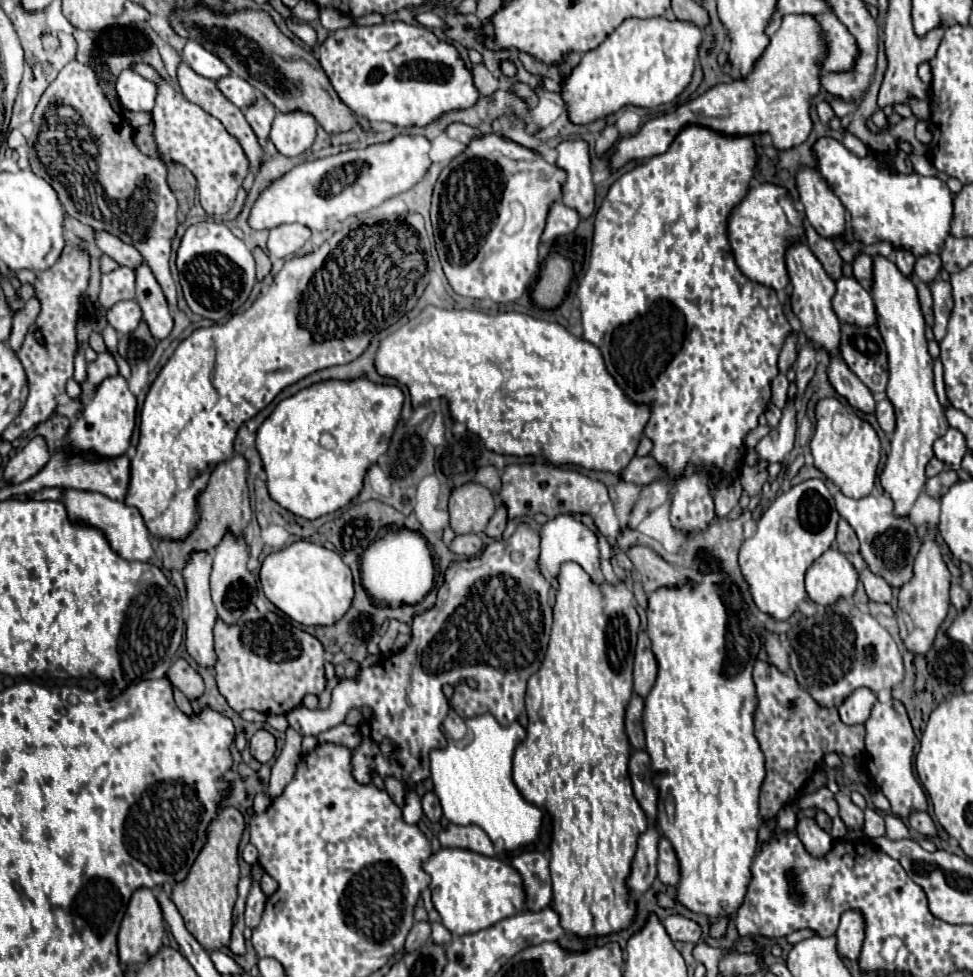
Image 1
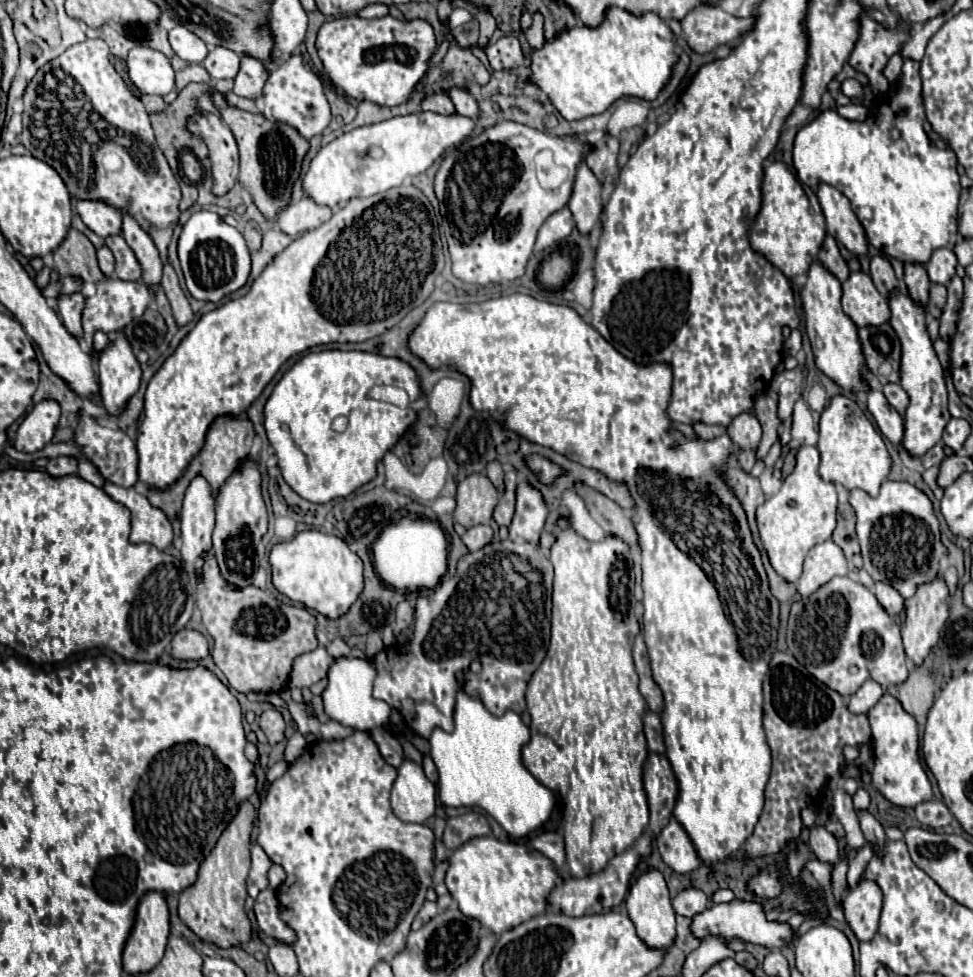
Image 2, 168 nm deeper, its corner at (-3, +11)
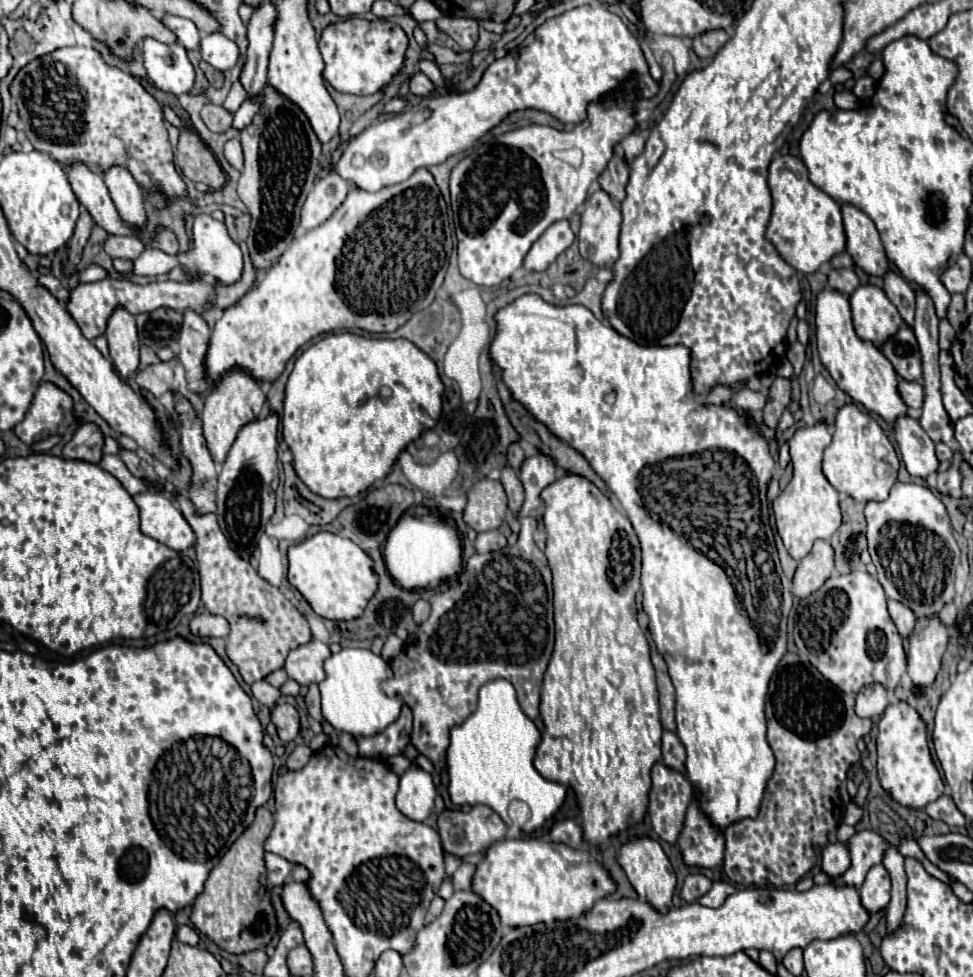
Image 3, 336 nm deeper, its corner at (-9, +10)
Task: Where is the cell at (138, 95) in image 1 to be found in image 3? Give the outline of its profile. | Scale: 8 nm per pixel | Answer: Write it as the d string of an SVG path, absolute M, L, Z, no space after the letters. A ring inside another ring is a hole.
M144 38L142 58L148 78L156 84L156 88L176 96L192 90L194 68L180 44L168 46L154 38Z

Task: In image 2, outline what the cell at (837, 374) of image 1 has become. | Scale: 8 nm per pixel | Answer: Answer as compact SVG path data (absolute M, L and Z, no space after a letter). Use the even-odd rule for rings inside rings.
M870 389L868 391L868 411L872 413L878 429L896 445L900 453L906 453L902 447L902 437L904 437L904 417L886 403L886 397L880 391Z

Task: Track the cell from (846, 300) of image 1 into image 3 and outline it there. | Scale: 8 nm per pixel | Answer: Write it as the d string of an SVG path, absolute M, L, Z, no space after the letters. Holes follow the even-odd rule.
M858 286L850 294L850 308L856 334L862 340L870 340L874 346L880 346L888 336L896 334L896 330L900 328L902 318L896 312L896 306L878 286Z

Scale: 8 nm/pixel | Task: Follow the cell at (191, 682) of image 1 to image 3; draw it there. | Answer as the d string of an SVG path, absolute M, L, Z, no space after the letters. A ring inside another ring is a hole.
M196 614L190 620L190 632L198 638L226 638L228 636L228 622L222 616Z

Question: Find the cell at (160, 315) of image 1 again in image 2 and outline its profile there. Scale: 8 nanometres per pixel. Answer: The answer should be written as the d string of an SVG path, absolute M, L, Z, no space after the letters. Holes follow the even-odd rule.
M120 209L120 215L122 215L122 237L126 239L130 249L136 253L136 257L138 257L142 269L144 269L142 281L146 285L160 283L160 279L162 279L162 259L160 259L160 253L158 253L154 241L136 223L136 219L126 209Z

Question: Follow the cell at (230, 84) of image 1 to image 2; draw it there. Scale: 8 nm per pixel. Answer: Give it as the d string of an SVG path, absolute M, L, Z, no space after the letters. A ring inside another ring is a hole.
M214 47L208 51L206 59L202 61L202 67L208 71L212 79L234 79L238 73L240 55L226 49L226 47Z

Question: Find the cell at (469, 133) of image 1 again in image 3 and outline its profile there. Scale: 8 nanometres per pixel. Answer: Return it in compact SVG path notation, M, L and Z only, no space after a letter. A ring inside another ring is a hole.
M424 74L412 76L412 80L410 80L410 92L414 96L422 96L422 98L424 96L432 96L434 90L436 90L436 86L432 84L432 80L428 76L424 76Z

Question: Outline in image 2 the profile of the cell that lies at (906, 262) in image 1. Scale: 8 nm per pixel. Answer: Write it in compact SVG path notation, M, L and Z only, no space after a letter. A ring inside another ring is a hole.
M906 263L904 265L904 283L908 287L908 295L910 299L920 305L926 307L928 303L928 289L930 289L930 279L924 271L924 265L918 263Z

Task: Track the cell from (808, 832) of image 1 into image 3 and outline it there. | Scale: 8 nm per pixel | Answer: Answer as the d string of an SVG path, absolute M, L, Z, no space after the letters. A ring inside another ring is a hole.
M828 842L822 848L822 870L828 876L836 878L844 874L848 866L850 866L850 854L842 842Z

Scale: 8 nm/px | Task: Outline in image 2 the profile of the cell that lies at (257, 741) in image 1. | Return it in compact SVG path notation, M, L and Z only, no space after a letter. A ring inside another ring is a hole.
M268 709L262 713L260 717L260 727L268 737L270 745L276 745L284 739L284 729L286 729L286 721L282 717L282 713L278 709Z

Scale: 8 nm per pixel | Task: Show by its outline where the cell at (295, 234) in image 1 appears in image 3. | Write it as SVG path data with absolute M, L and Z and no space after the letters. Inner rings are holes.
M330 172L326 178L318 180L308 194L304 206L302 206L302 228L312 230L320 224L324 224L346 200L350 186L336 176L336 172Z

